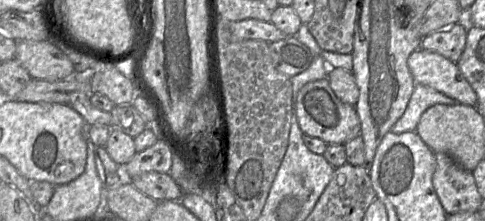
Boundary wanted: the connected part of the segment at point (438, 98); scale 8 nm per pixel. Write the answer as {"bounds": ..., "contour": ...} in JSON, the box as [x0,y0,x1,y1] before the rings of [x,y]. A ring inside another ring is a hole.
{"bounds":[390,84,457,134],"contour":[[[416,84],[403,115],[390,131],[395,134],[415,131],[422,114],[437,104],[454,105],[457,101],[431,87]]]}

